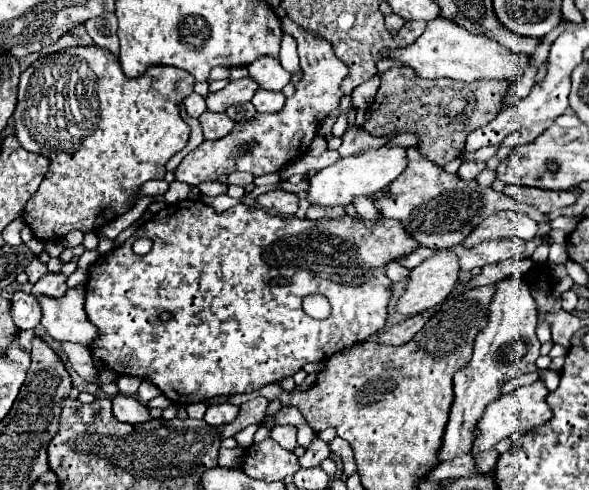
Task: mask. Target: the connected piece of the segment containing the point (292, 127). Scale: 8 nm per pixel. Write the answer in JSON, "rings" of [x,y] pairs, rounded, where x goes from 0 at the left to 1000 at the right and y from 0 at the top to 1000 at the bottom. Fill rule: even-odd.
{"rings":[[[489,33],[479,37],[479,61],[486,69],[496,69],[506,86],[506,114],[509,114],[509,139],[516,147],[516,163],[513,171],[503,180],[503,192],[496,200],[489,200],[486,208],[486,220],[479,220],[479,229],[469,229],[469,233],[435,233],[428,245],[418,245],[411,253],[401,253],[397,265],[380,278],[380,282],[370,282],[370,286],[346,286],[333,306],[326,306],[309,331],[306,339],[299,343],[295,359],[299,367],[306,371],[319,371],[326,380],[336,380],[343,371],[357,371],[357,367],[367,367],[370,359],[377,355],[394,355],[401,347],[407,351],[428,351],[431,359],[445,359],[445,355],[462,355],[462,351],[472,351],[482,335],[489,335],[492,327],[503,327],[509,318],[516,318],[523,310],[523,298],[530,290],[530,282],[537,278],[540,269],[540,257],[543,257],[543,245],[550,245],[564,224],[574,220],[574,208],[581,200],[581,188],[577,188],[577,167],[584,163],[591,139],[567,114],[560,90],[553,82],[543,82],[543,78],[533,78],[530,69],[516,65],[506,57],[506,49],[492,45]]]}

